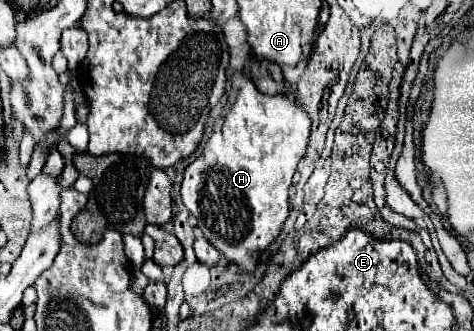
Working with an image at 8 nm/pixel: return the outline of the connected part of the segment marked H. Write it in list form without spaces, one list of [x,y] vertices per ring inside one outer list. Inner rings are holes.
[[[236,74],[228,94],[230,106],[216,122],[210,140],[202,154],[186,168],[182,182],[182,202],[196,216],[204,238],[220,252],[226,264],[238,266],[240,272],[254,272],[260,254],[280,236],[280,230],[290,214],[290,186],[296,166],[306,152],[310,118],[298,104],[294,94],[266,96],[256,90],[246,74]]]

